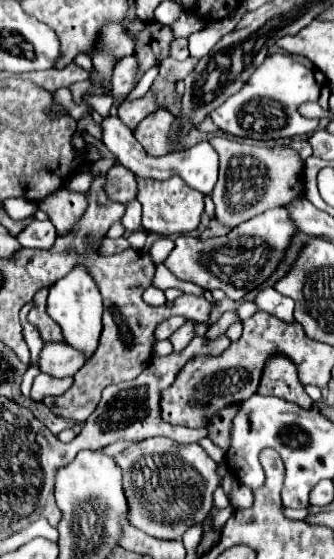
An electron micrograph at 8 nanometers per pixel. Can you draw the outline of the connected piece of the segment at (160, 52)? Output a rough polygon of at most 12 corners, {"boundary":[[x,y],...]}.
{"boundary":[[133,19],[137,81],[169,57],[173,31],[157,21]]}

